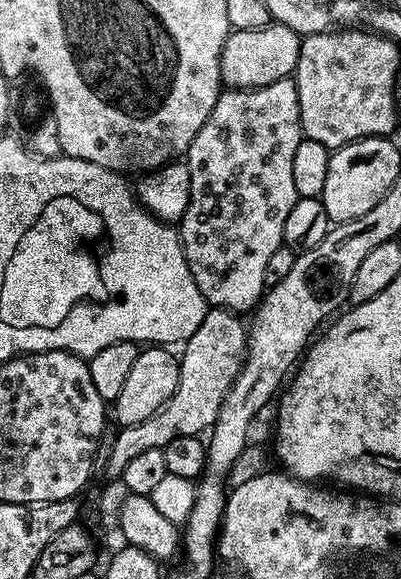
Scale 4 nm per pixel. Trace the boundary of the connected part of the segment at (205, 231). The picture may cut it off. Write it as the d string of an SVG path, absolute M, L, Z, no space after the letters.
M289 78L278 82L270 82L270 86L262 86L261 88L221 91L214 110L210 110L210 118L206 118L202 130L198 130L194 142L190 142L186 153L186 163L190 174L190 198L184 216L178 222L178 231L180 240L184 243L184 257L190 266L190 274L194 278L198 290L202 290L202 294L209 305L226 308L229 312L244 314L247 308L248 311L255 309L256 305L260 303L266 291L264 282L266 262L273 256L274 250L278 250L284 244L286 218L289 216L290 210L294 210L298 199L294 190L294 154L298 150L301 139L298 90L296 89L295 79Z

